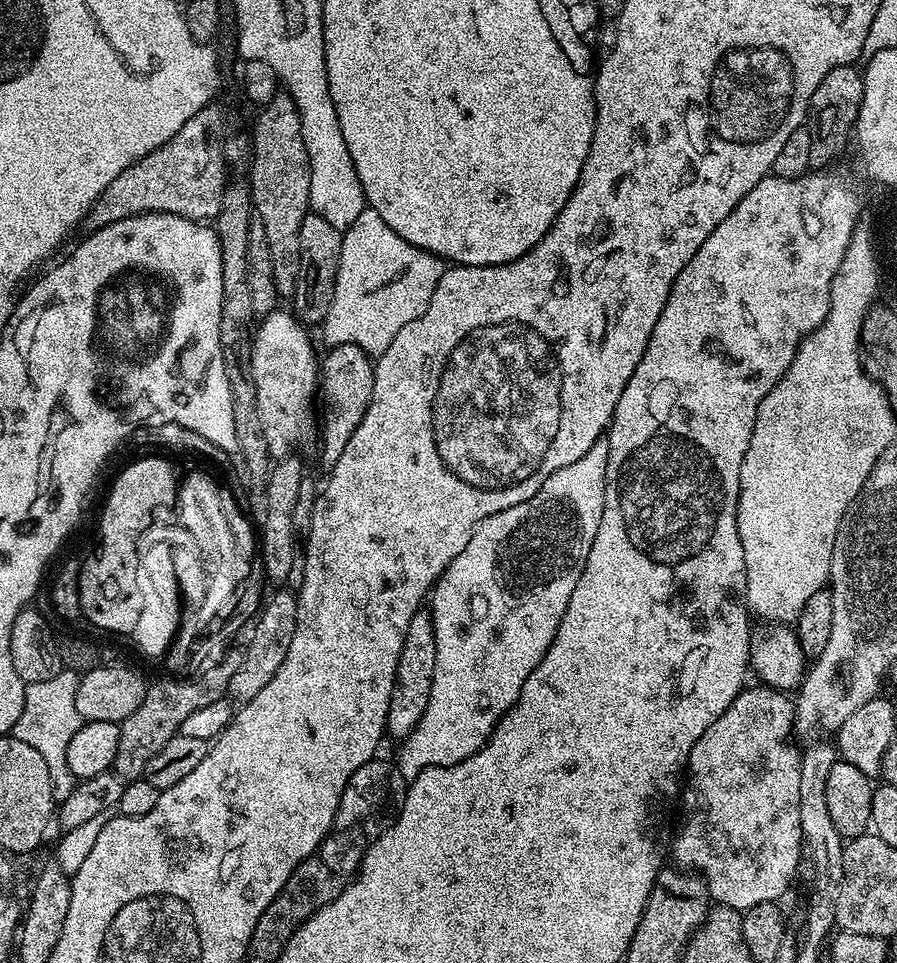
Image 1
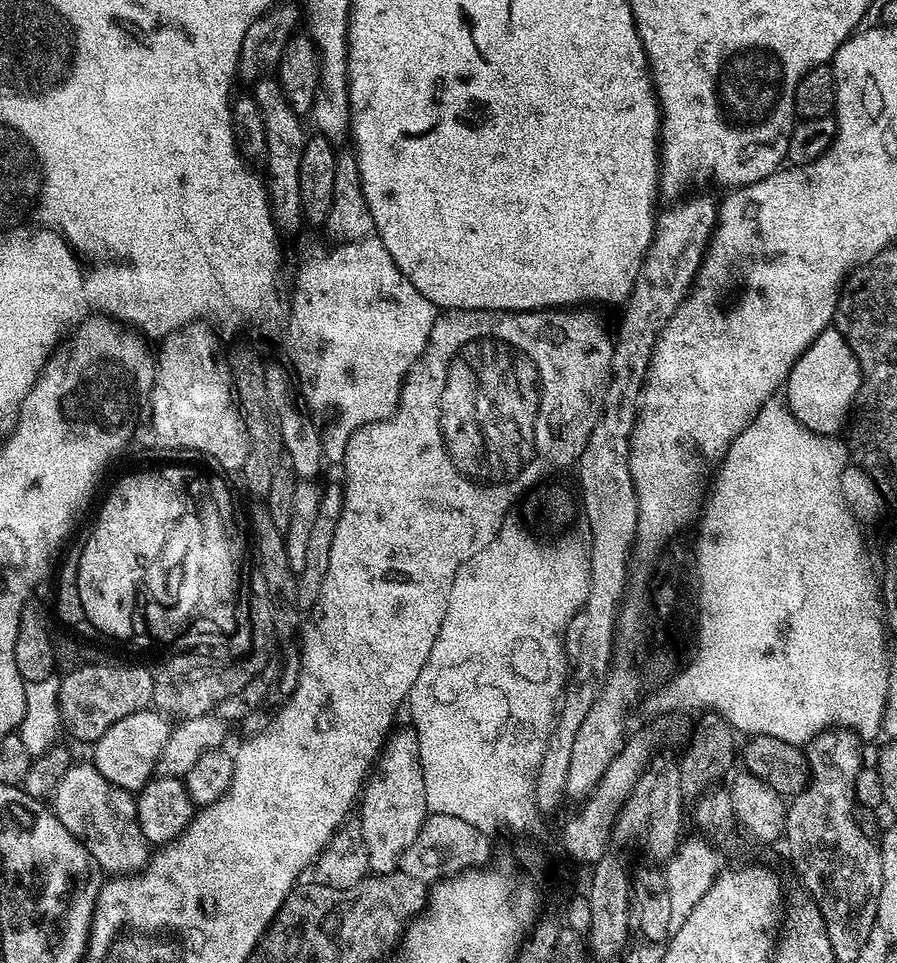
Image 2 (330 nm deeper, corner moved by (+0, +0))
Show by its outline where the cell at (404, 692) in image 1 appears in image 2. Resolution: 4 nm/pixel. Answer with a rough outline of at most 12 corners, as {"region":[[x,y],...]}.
{"region":[[418,734],[385,739],[358,800],[370,869],[397,871],[429,814]]}

